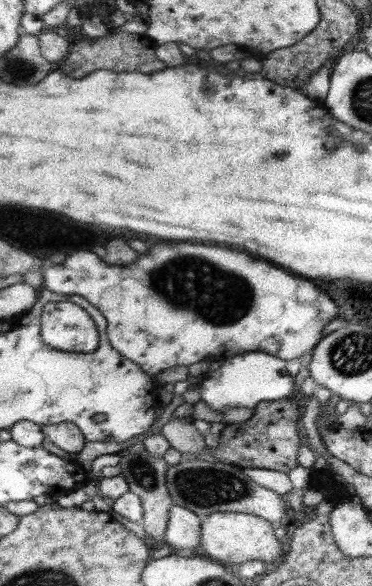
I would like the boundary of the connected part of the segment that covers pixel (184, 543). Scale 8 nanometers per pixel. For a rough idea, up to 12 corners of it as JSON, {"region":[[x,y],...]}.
{"region":[[173,504],[166,543],[184,550],[200,548],[202,518]]}

